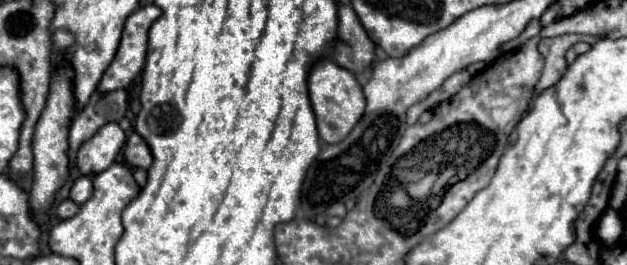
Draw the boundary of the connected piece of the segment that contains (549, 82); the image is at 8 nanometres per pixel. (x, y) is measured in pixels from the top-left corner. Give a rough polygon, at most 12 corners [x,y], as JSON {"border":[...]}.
{"border":[[561,35],[541,39],[545,57],[535,97],[555,87],[565,75],[565,53],[577,41],[597,43],[601,37]]}

